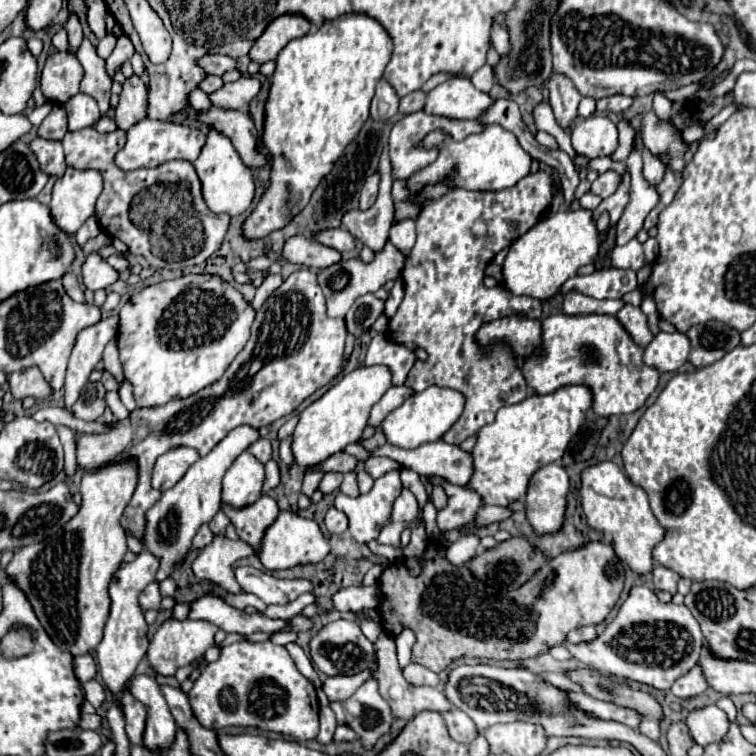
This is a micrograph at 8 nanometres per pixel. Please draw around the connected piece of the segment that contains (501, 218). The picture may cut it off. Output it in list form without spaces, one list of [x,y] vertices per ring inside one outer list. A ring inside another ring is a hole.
[[[539,169],[537,173],[529,173],[527,177],[523,177],[517,185],[503,189],[503,191],[467,191],[467,189],[451,189],[447,191],[441,199],[425,199],[421,203],[421,211],[417,215],[417,243],[413,245],[413,249],[405,255],[405,267],[401,271],[401,279],[405,283],[405,297],[395,313],[393,319],[389,319],[389,327],[387,327],[387,337],[389,341],[407,347],[409,351],[415,349],[425,349],[427,351],[427,359],[421,361],[417,359],[409,379],[405,381],[405,385],[409,389],[413,389],[415,393],[427,389],[429,385],[439,385],[439,387],[449,387],[459,391],[465,397],[465,411],[463,417],[457,419],[457,423],[443,435],[445,443],[451,445],[459,445],[461,441],[465,441],[471,435],[477,435],[477,431],[491,423],[495,419],[495,413],[505,407],[505,405],[513,405],[513,403],[521,403],[527,397],[527,383],[523,379],[521,369],[517,367],[517,359],[515,355],[511,355],[511,347],[503,347],[503,343],[499,343],[499,347],[493,347],[491,351],[487,351],[487,355],[483,355],[483,351],[479,351],[479,343],[475,343],[475,331],[489,321],[495,319],[503,319],[507,315],[521,315],[527,319],[541,319],[541,301],[533,299],[533,297],[525,297],[525,295],[513,295],[507,289],[487,289],[483,285],[483,271],[487,267],[487,263],[505,247],[511,245],[511,241],[515,241],[517,237],[521,237],[523,233],[527,233],[533,225],[537,225],[545,213],[547,207],[551,205],[553,199],[553,187],[555,181],[553,177]],[[483,219],[487,223],[487,235],[485,237],[473,237],[471,235],[471,225]]]

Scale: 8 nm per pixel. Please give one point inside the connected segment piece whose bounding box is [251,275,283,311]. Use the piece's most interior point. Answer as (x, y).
(271, 283)

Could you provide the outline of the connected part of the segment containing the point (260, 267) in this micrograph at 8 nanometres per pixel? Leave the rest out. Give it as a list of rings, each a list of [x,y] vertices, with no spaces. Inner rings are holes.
[[[261,256],[248,261],[246,263],[246,271],[248,274],[252,274],[254,272],[267,270],[273,263],[274,261],[268,259],[267,256]]]

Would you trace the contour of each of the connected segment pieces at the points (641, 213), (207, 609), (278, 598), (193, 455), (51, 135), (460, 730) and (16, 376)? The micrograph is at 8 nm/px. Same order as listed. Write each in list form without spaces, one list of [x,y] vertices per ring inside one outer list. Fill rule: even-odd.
[[[629,157],[629,161],[627,161],[627,169],[629,169],[629,175],[631,175],[631,191],[629,191],[629,203],[623,209],[623,215],[621,215],[621,219],[617,221],[617,227],[615,227],[615,231],[617,231],[615,243],[617,245],[629,243],[637,235],[637,231],[643,227],[647,213],[659,201],[657,191],[643,179],[641,163],[639,161],[631,163],[633,159],[635,157]]]
[[[205,595],[190,605],[190,619],[207,619],[207,621],[215,623],[219,629],[223,629],[225,633],[239,633],[239,635],[251,635],[257,631],[271,633],[271,631],[279,631],[287,623],[281,619],[273,621],[259,613],[247,615],[239,609],[233,609],[231,605],[227,605],[223,599],[215,597],[215,595]]]
[[[253,567],[235,569],[235,577],[243,591],[257,595],[267,605],[287,605],[313,587],[307,579],[277,579]]]
[[[177,447],[161,455],[153,469],[153,487],[159,491],[171,489],[197,459],[199,453],[191,447]]]
[[[55,103],[53,111],[39,125],[39,137],[43,137],[43,139],[63,139],[65,133],[67,133],[67,113],[65,113],[63,105]]]
[[[453,709],[449,713],[443,713],[443,719],[447,723],[447,729],[449,729],[451,739],[455,739],[459,743],[469,745],[479,735],[479,731],[477,731],[475,723],[471,721],[471,717],[467,713],[459,711],[459,709]]]
[[[27,367],[23,371],[15,371],[9,375],[9,389],[13,393],[13,399],[47,399],[51,397],[51,385],[45,381],[41,371],[37,367]]]

